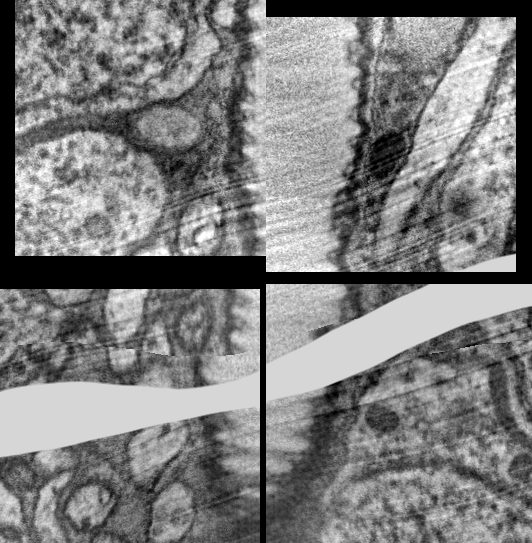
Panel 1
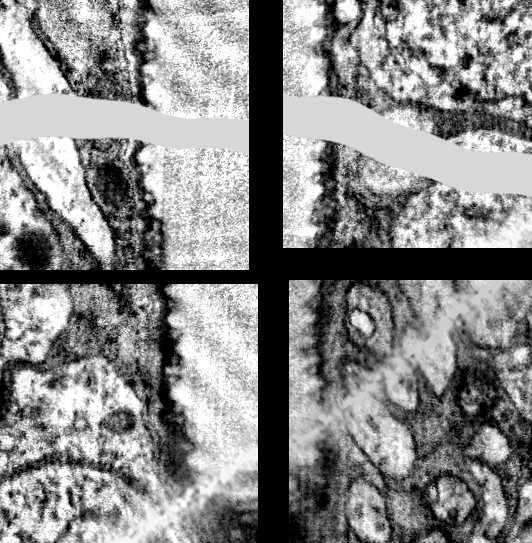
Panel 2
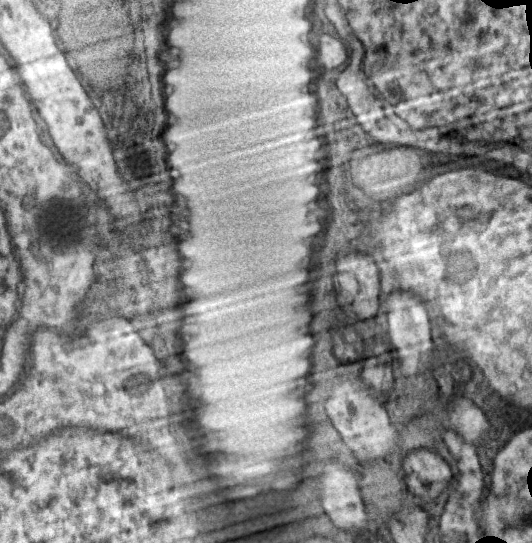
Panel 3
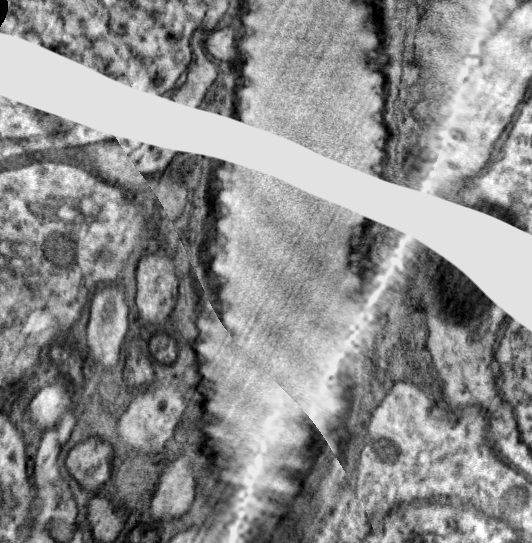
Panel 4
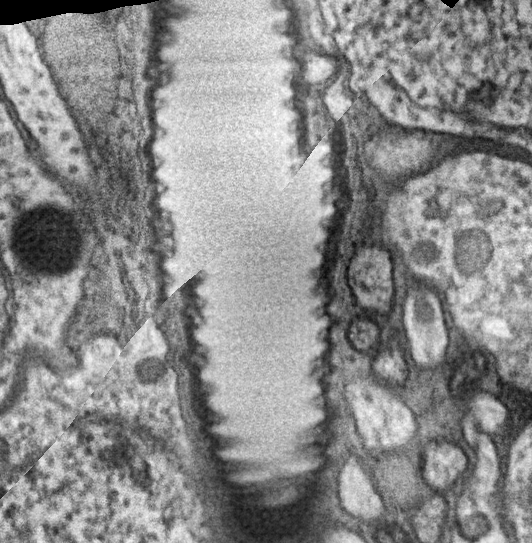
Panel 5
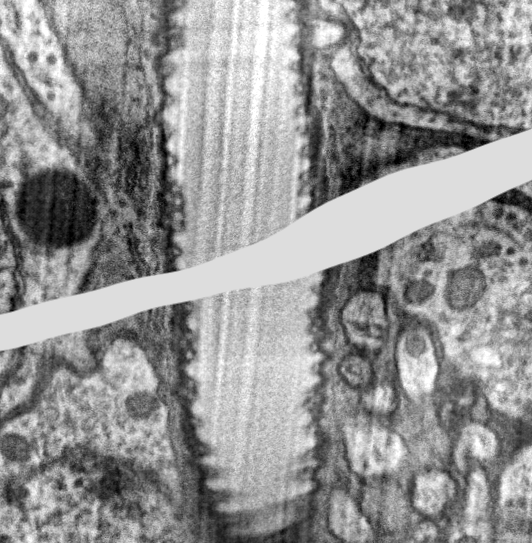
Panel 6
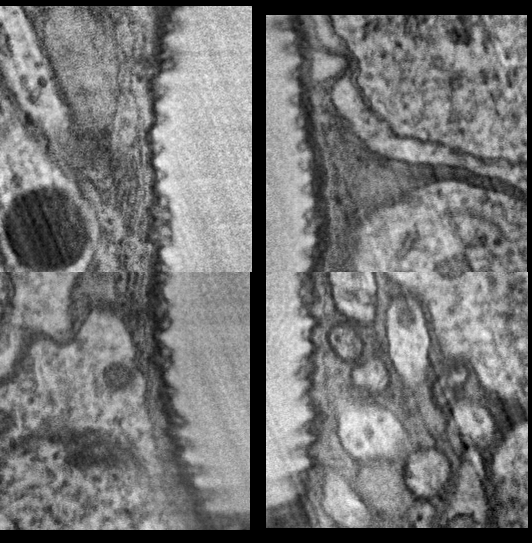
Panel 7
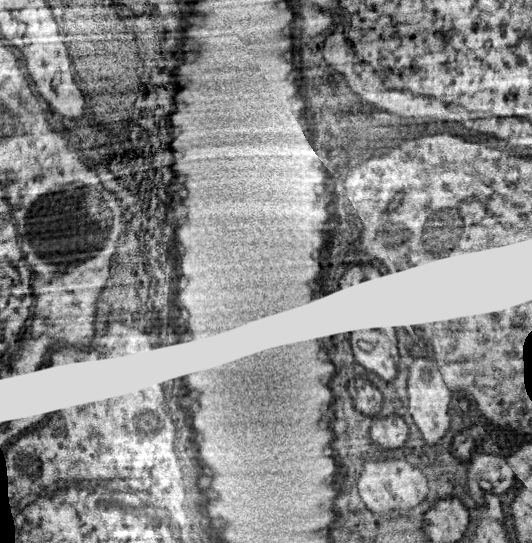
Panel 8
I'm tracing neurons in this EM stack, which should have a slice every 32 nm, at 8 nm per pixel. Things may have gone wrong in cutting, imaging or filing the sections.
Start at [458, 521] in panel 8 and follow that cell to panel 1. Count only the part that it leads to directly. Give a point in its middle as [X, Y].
[83, 508]

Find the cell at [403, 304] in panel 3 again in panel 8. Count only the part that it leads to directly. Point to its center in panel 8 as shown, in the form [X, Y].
[430, 397]

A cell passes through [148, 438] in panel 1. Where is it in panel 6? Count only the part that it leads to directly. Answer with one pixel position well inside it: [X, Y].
[374, 451]

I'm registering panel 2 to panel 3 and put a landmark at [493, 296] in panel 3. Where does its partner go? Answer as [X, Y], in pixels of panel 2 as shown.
[519, 317]

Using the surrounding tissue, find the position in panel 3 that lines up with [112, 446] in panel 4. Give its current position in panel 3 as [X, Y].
[405, 459]

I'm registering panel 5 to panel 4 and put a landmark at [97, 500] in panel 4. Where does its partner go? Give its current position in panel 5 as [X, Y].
[434, 496]

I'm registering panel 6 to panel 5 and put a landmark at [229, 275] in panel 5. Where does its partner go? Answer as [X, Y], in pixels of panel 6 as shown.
[221, 310]

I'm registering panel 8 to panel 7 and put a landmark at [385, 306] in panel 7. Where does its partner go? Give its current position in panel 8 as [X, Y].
[406, 362]

